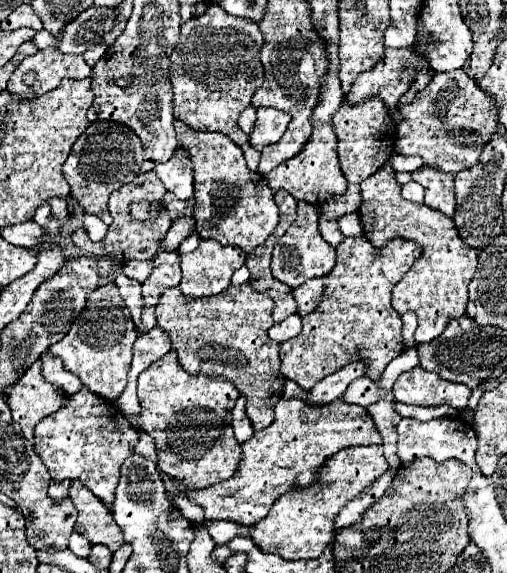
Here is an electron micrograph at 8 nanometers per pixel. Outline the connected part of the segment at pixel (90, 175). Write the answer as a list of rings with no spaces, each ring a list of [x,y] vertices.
[[[96,120],[74,142],[70,156],[62,166],[62,172],[72,188],[70,196],[74,196],[84,206],[86,212],[96,214],[98,218],[102,218],[104,224],[110,226],[112,216],[108,212],[108,198],[114,190],[132,182],[140,174],[142,160],[144,160],[144,148],[134,130],[122,126],[120,122]]]

